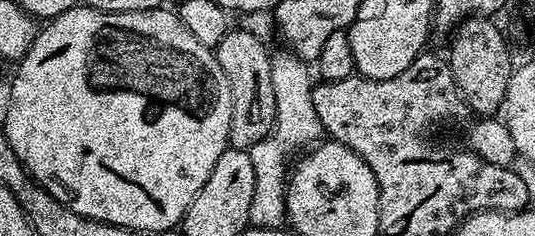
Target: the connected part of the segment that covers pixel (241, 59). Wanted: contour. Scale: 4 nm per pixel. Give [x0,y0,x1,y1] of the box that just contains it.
[213,26,276,150]

